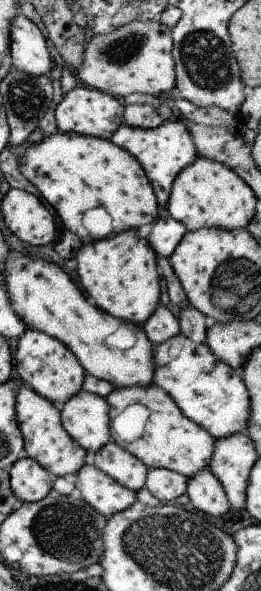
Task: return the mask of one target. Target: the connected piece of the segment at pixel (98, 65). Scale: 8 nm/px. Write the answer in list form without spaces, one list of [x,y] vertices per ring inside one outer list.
[[[158,19],[132,21],[108,34],[89,36],[78,78],[82,85],[118,98],[132,93],[160,97],[174,92],[175,62],[171,28]]]

